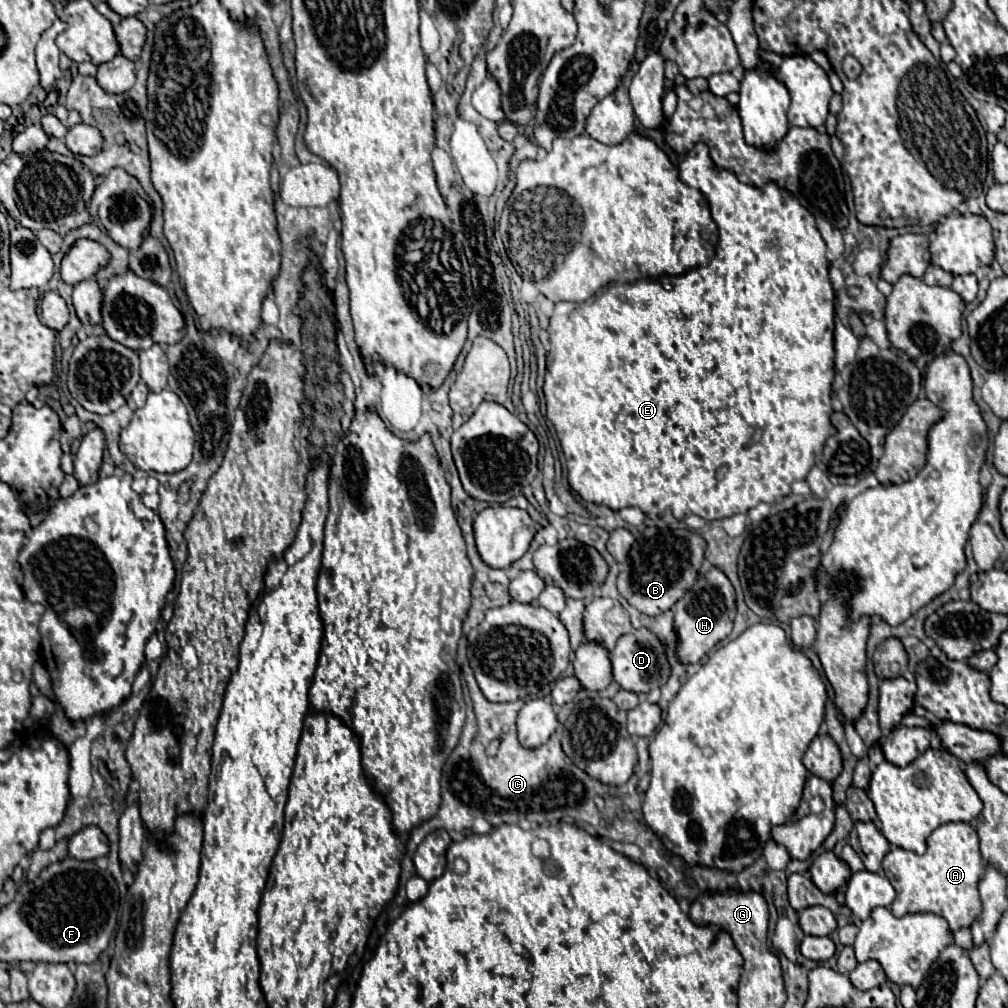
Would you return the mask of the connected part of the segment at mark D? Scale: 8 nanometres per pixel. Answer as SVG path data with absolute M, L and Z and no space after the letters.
M647 627L635 629L633 633L625 633L619 637L613 653L611 653L613 677L623 689L631 689L633 693L649 693L653 687L663 687L671 675L671 665L665 655L665 643Z

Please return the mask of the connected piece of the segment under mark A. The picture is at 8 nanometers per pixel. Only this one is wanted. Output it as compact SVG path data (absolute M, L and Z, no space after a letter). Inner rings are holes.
M947 823L935 829L927 839L927 851L923 855L891 847L883 859L883 871L897 893L891 905L895 917L907 913L935 913L947 919L949 931L955 933L969 927L979 915L977 883L979 873L983 873L983 857L979 853L977 831L969 823Z

